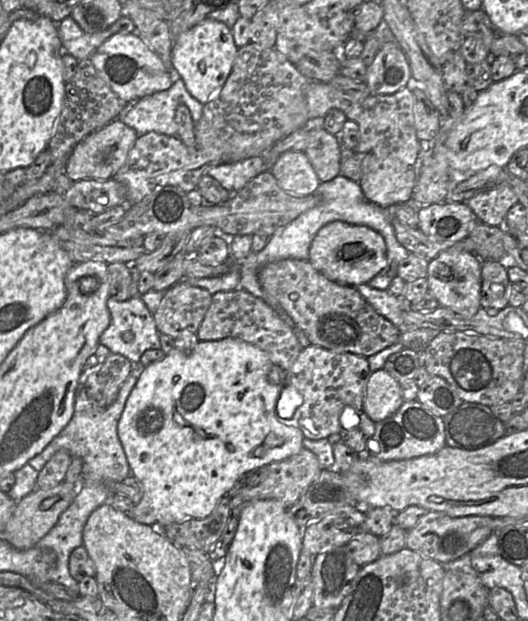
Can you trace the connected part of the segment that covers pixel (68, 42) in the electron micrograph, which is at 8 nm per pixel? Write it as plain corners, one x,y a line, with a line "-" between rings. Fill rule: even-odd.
72,16
58,23
58,33
64,52
74,56
78,61
88,59
92,53
109,37
117,33
116,25
98,33
84,32

